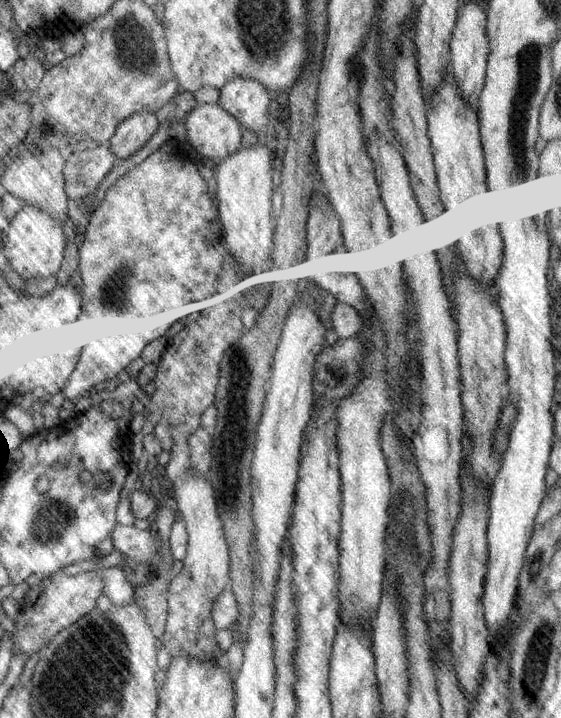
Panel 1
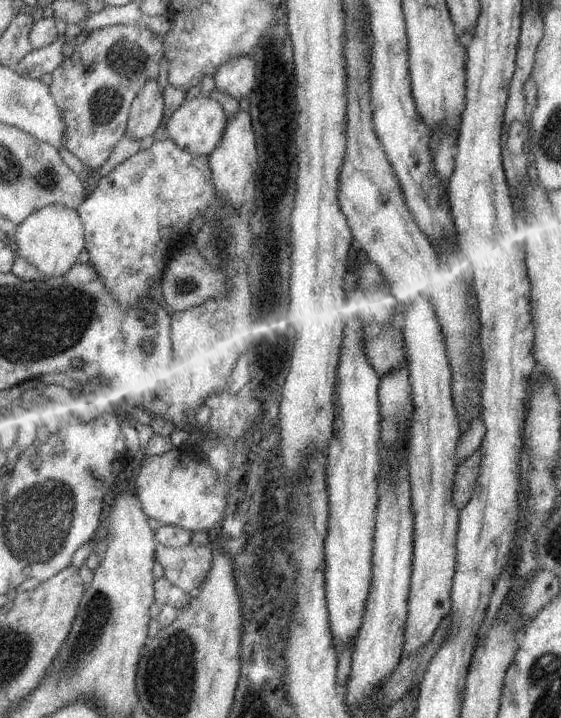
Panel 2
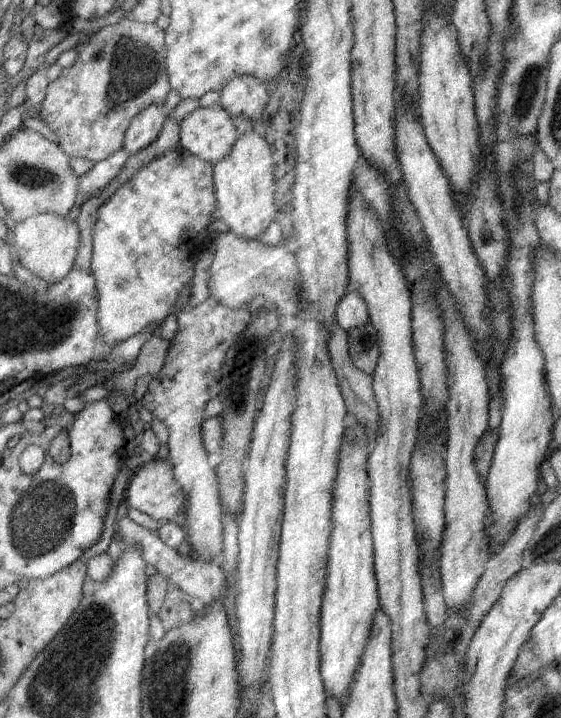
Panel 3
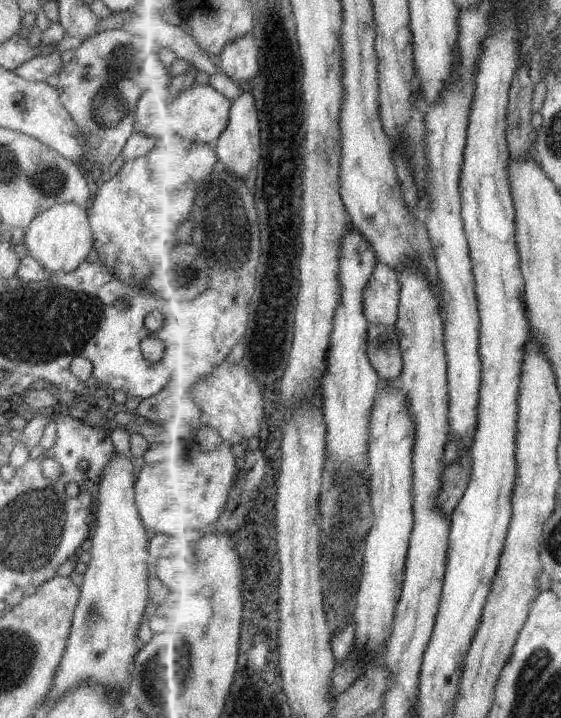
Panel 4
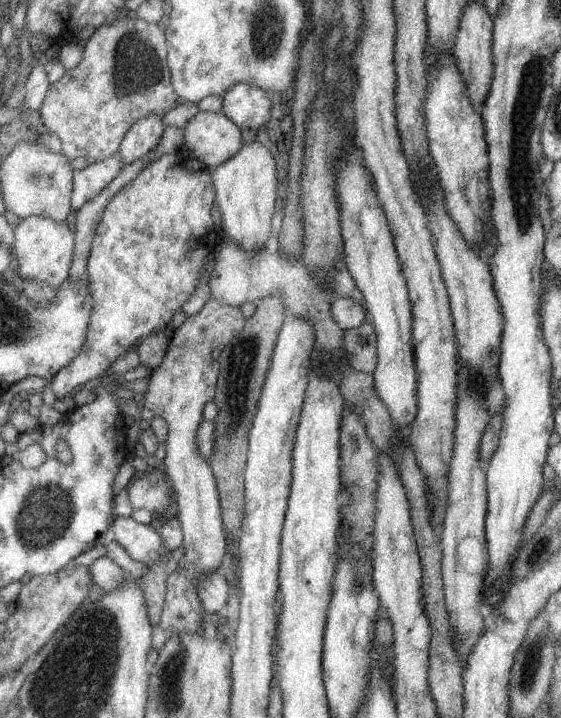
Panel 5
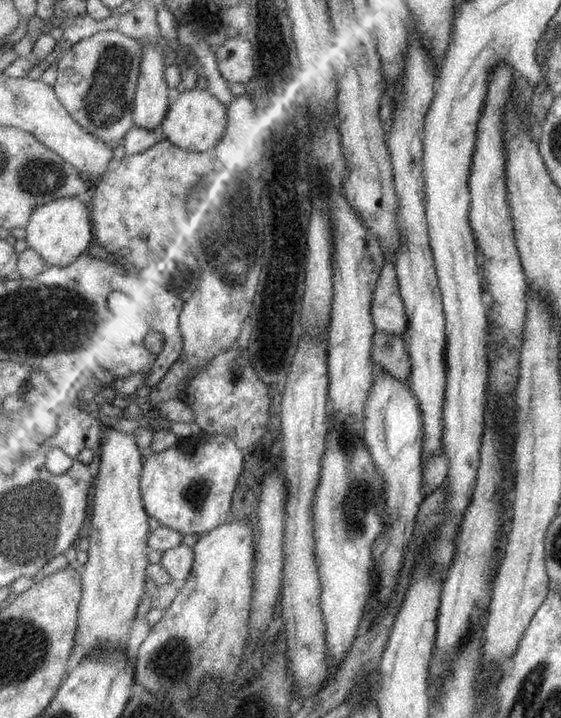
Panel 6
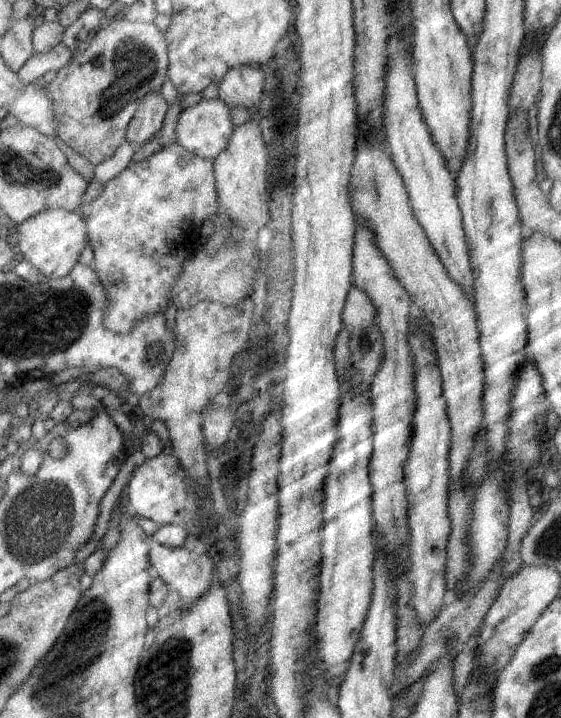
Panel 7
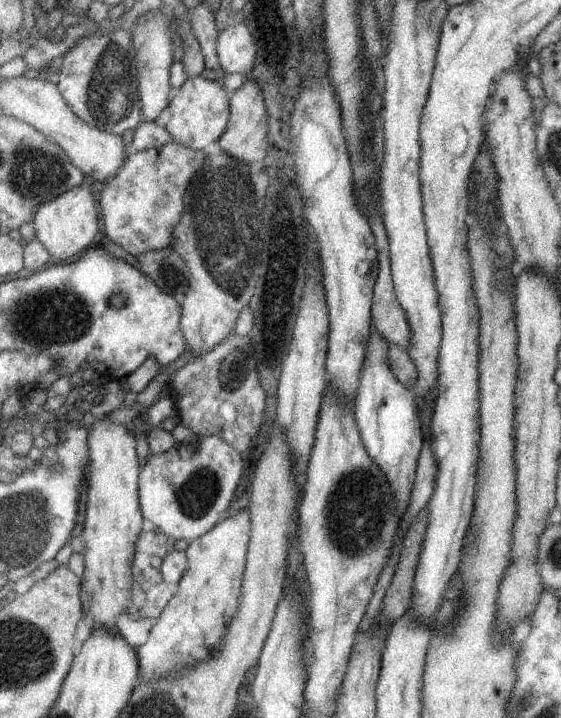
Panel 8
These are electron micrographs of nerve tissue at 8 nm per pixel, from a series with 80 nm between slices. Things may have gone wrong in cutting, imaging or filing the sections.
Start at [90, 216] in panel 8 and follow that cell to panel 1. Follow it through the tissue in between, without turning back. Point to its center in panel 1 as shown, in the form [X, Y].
[34, 244]

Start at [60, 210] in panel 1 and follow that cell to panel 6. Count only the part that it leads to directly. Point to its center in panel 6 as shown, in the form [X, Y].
[19, 174]

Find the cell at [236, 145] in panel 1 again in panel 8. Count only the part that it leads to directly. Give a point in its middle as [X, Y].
[199, 111]

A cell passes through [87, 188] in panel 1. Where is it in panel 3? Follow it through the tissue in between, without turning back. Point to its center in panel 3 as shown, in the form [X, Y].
[102, 172]

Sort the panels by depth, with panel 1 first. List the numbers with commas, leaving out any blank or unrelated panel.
1, 5, 3, 7, 2, 4, 6, 8

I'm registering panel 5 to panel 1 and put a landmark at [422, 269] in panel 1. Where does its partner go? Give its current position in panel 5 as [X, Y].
[418, 258]

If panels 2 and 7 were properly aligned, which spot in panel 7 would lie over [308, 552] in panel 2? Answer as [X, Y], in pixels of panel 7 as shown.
[303, 554]

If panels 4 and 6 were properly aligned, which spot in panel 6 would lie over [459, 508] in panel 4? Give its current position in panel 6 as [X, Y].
[462, 510]

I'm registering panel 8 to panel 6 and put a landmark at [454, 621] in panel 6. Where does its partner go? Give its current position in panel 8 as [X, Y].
[451, 625]

